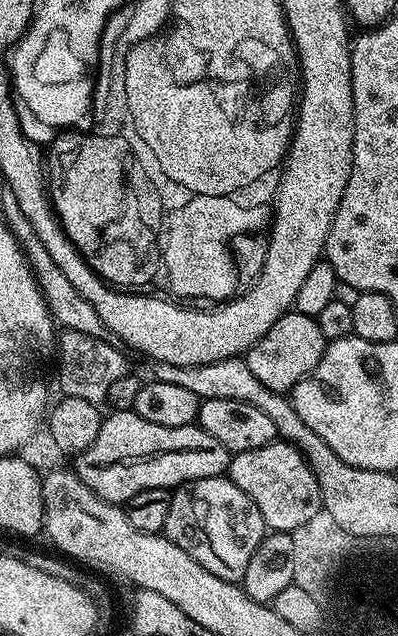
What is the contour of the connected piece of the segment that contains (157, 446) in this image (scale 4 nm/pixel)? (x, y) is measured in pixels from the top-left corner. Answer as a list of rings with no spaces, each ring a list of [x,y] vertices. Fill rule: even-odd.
[[[117,409],[104,416],[101,431],[97,431],[97,439],[93,439],[93,447],[79,454],[77,472],[101,499],[126,503],[141,491],[171,491],[186,481],[224,476],[231,458],[232,454],[198,424],[157,427],[157,423],[141,419],[134,409]]]

